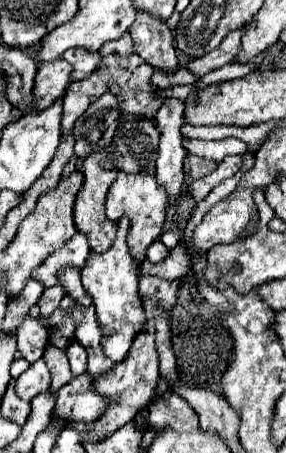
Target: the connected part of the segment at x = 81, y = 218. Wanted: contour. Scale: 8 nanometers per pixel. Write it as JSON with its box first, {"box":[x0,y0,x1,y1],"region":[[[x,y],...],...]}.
{"box":[74,146,118,252],"region":[[[114,146],[104,148],[104,152],[96,152],[90,154],[84,164],[82,164],[82,174],[84,174],[84,184],[76,196],[76,206],[74,206],[74,220],[76,220],[76,228],[80,232],[84,232],[90,240],[90,248],[94,248],[96,252],[104,252],[106,248],[110,248],[114,236],[116,236],[116,222],[106,218],[106,208],[104,208],[104,200],[106,200],[106,192],[112,184],[112,180],[116,178],[118,172],[114,172],[114,168],[106,168],[104,160],[114,160]]]}

